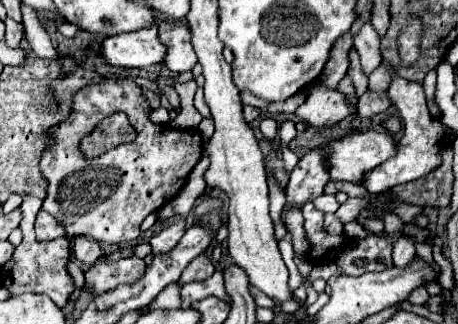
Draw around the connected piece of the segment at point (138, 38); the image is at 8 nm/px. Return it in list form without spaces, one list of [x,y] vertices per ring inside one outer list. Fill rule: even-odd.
[[[157,25],[111,35],[103,41],[103,57],[115,67],[149,67],[163,61],[165,55],[167,45],[161,43]]]

